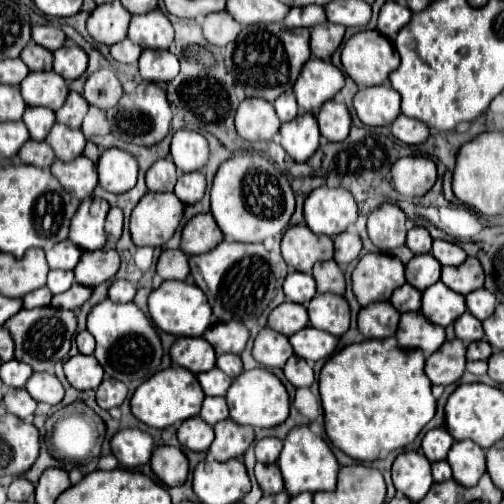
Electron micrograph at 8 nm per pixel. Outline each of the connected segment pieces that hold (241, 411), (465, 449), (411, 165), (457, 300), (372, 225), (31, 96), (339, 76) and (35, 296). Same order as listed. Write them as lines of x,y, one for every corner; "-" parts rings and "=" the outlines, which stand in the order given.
266,368
246,370
236,380
232,380
226,400
230,408
230,418
236,424
250,424
254,428
274,428
288,418
288,408
290,408
288,392
284,384
=
472,440
454,442
448,452
448,464
452,466
454,480
466,488
476,486
486,472
486,452
=
400,158
392,166
392,182
402,196
424,196
436,182
436,164
428,158
=
436,282
422,292
422,314
428,316
428,320
432,320
434,324
446,328
458,316
462,316
464,310
466,310
464,296
452,292
442,282
=
384,202
368,216
368,236
376,248
382,252
394,250
406,242
406,216
404,212
392,204
=
30,72
22,80
20,90
28,106
46,106
52,110
58,110
70,92
64,78
56,72
=
310,58
294,84
294,94
302,112
316,114
326,100
332,100
334,94
340,92
342,86
344,74
332,62
=
40,288
40,290
34,290
34,292
26,294
22,300
24,300
24,308
40,308
40,306
50,306
52,292
50,292
48,288

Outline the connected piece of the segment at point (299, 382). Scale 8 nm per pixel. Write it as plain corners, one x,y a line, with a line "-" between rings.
292,356
284,366
284,376
296,388
310,388
314,382
314,370
300,356

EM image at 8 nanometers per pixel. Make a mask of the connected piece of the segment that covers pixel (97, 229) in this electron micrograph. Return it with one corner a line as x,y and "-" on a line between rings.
84,200
70,222
70,240
82,250
100,250
106,244
104,218
108,208
104,200

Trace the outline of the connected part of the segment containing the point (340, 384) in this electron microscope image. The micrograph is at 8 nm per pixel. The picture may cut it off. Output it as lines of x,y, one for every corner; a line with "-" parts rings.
394,338
384,340
364,340
360,344
350,344
328,358
320,370
320,398
324,408
324,424
330,442
360,462
372,462
386,458
392,450
404,448
414,442
420,430
434,418
436,400
430,392
430,380
424,374
424,354
420,350
404,350

